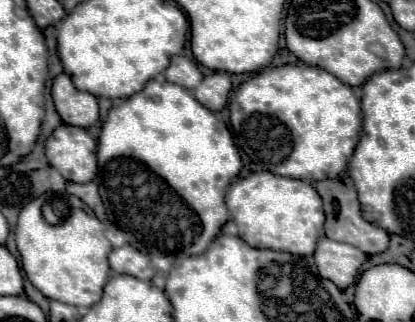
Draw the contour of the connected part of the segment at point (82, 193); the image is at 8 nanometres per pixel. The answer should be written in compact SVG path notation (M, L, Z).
M91 181L91 183L67 183L67 193L79 197L87 207L93 209L93 213L97 215L99 221L105 221L105 207L103 207L103 201L99 197L99 191L97 191L97 185Z

